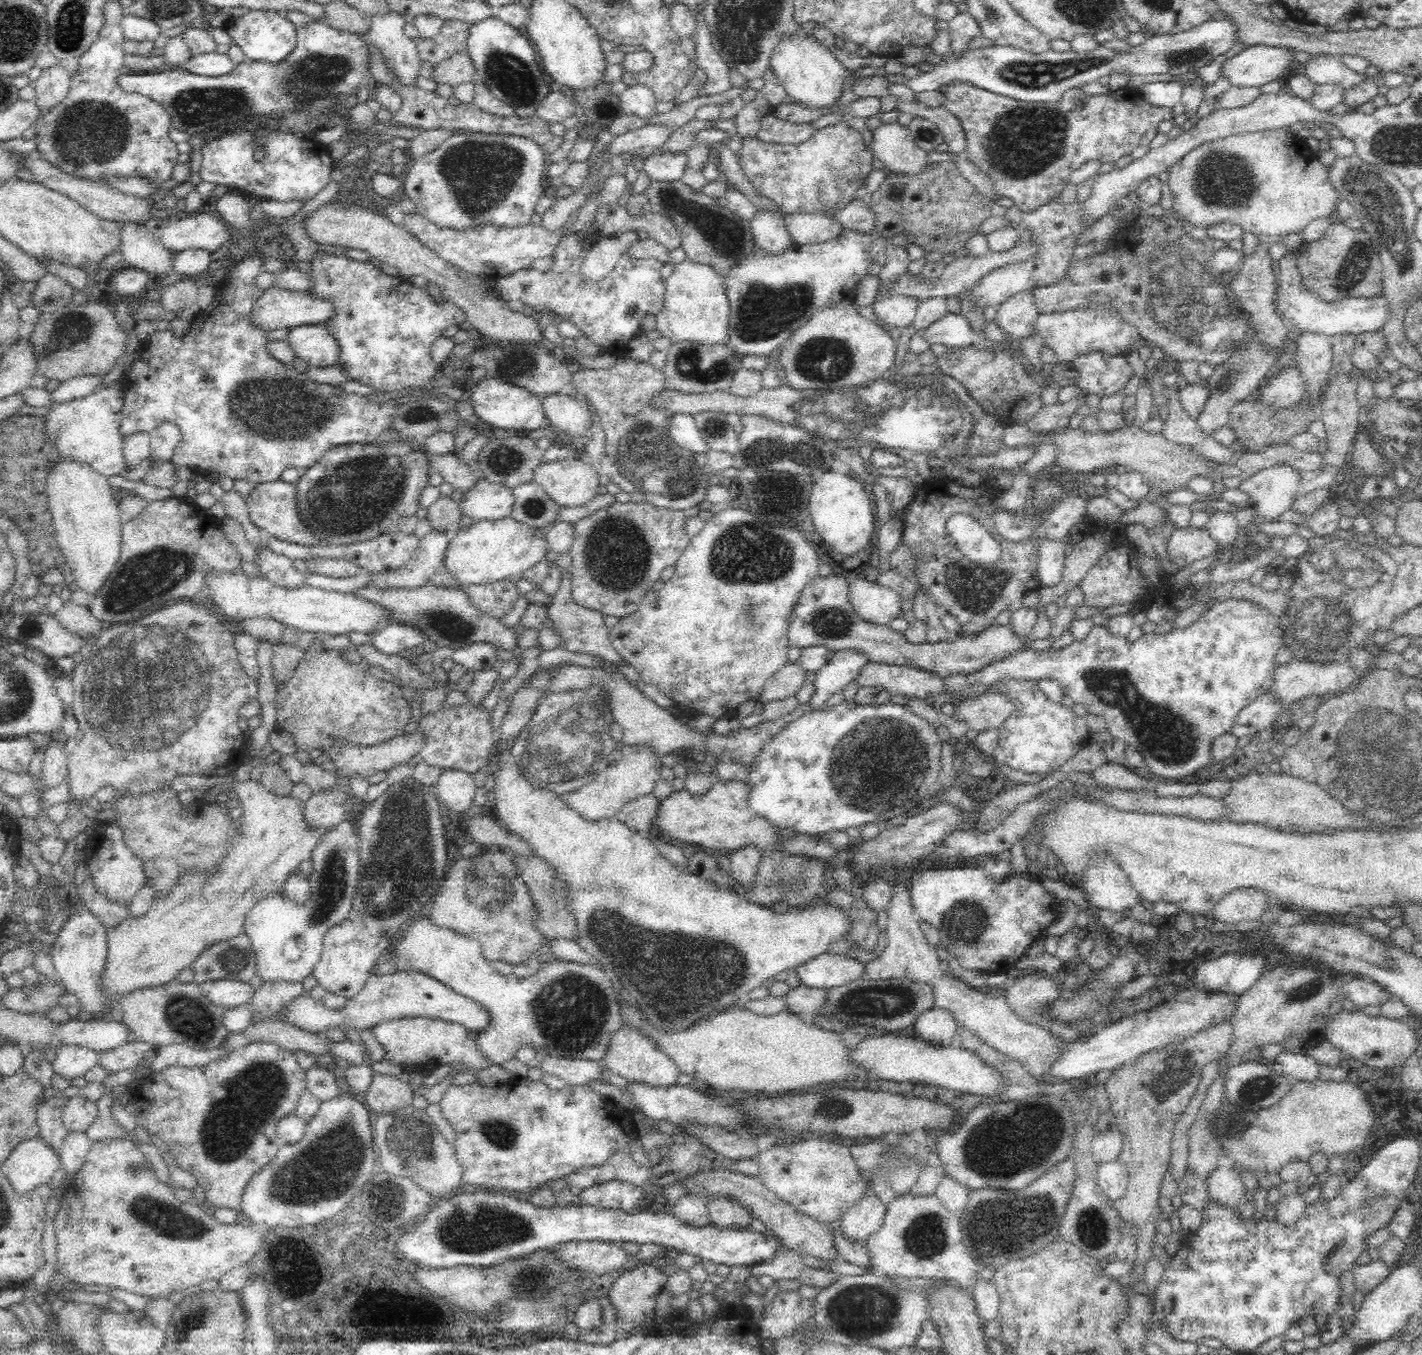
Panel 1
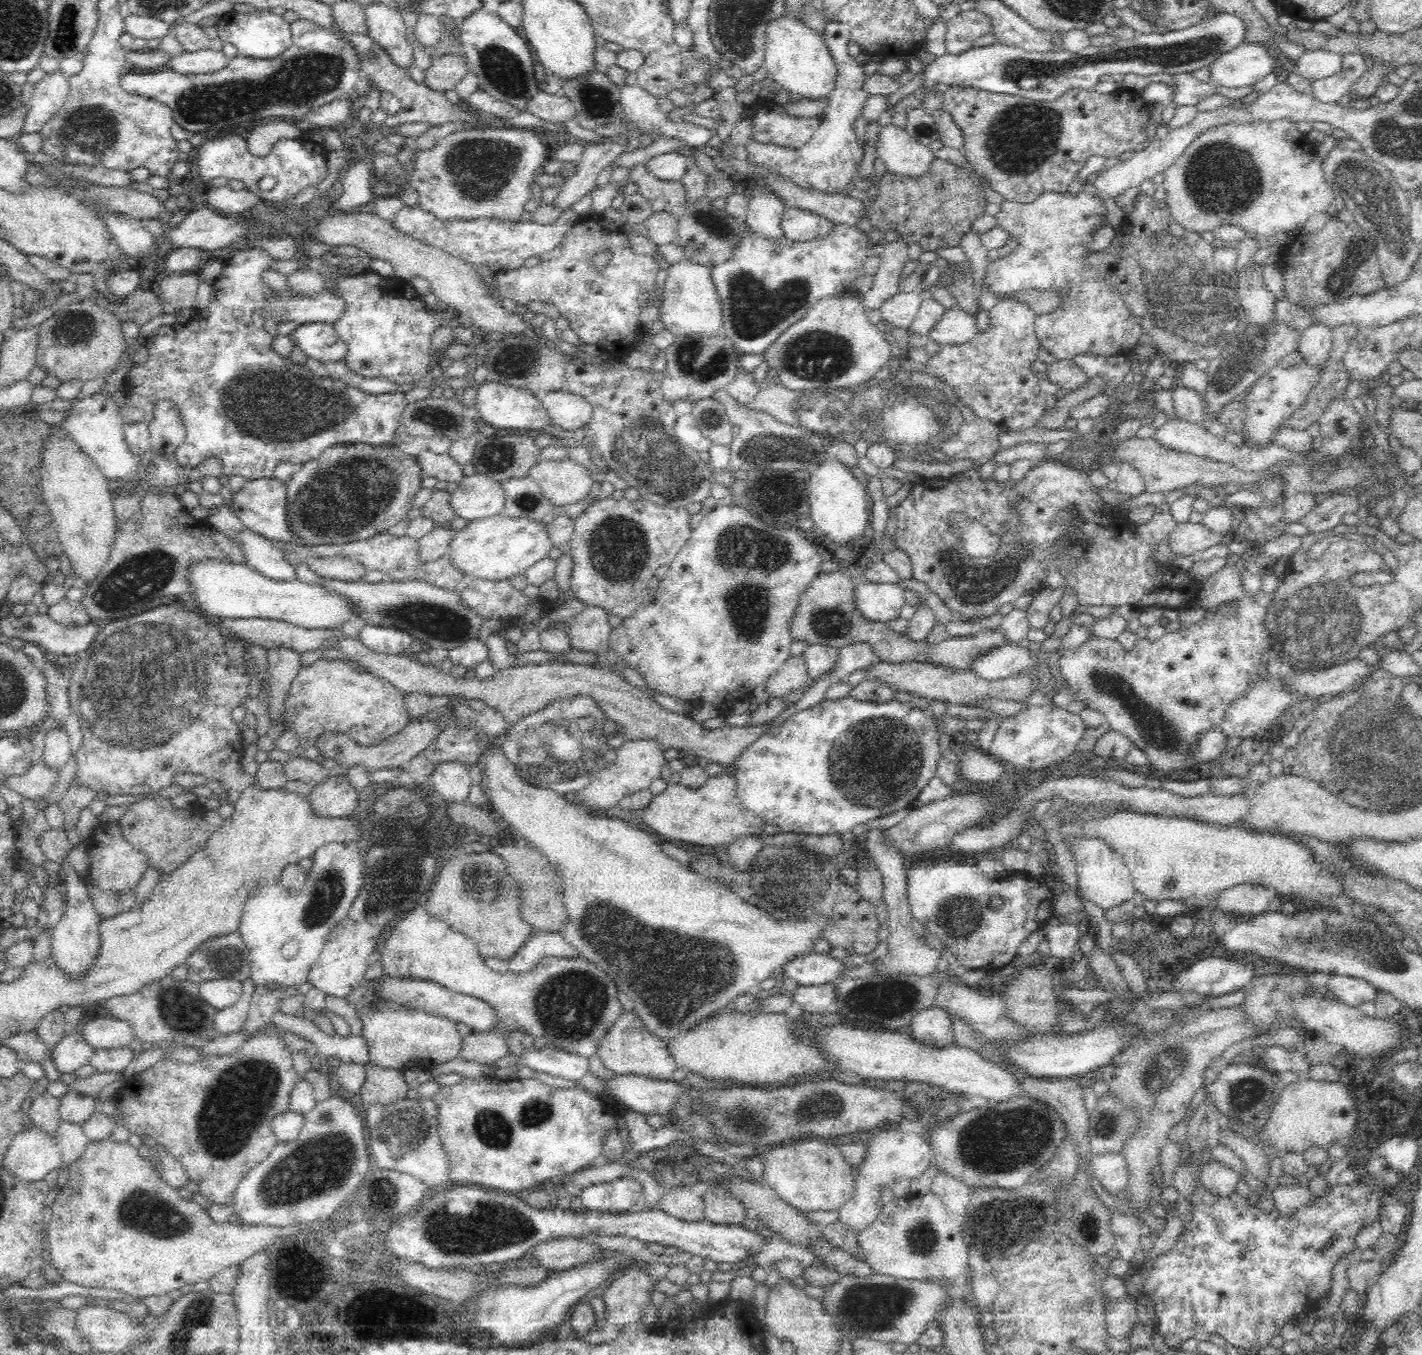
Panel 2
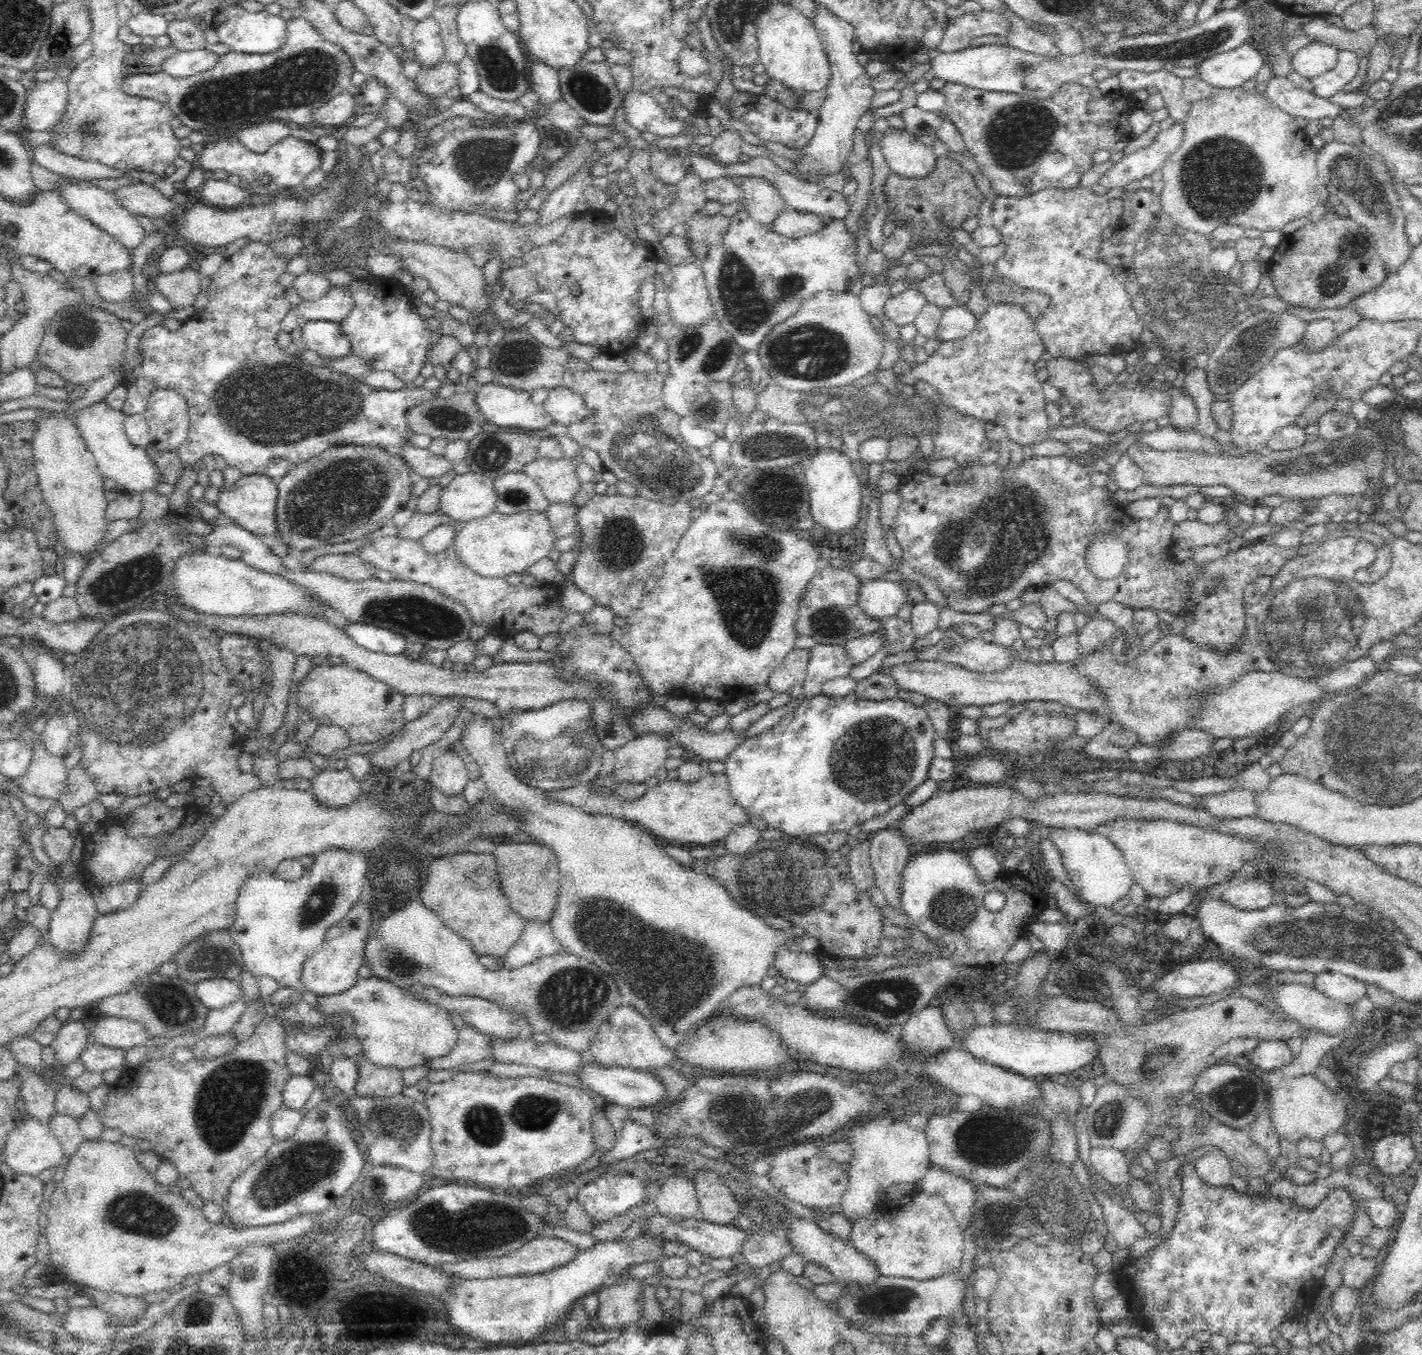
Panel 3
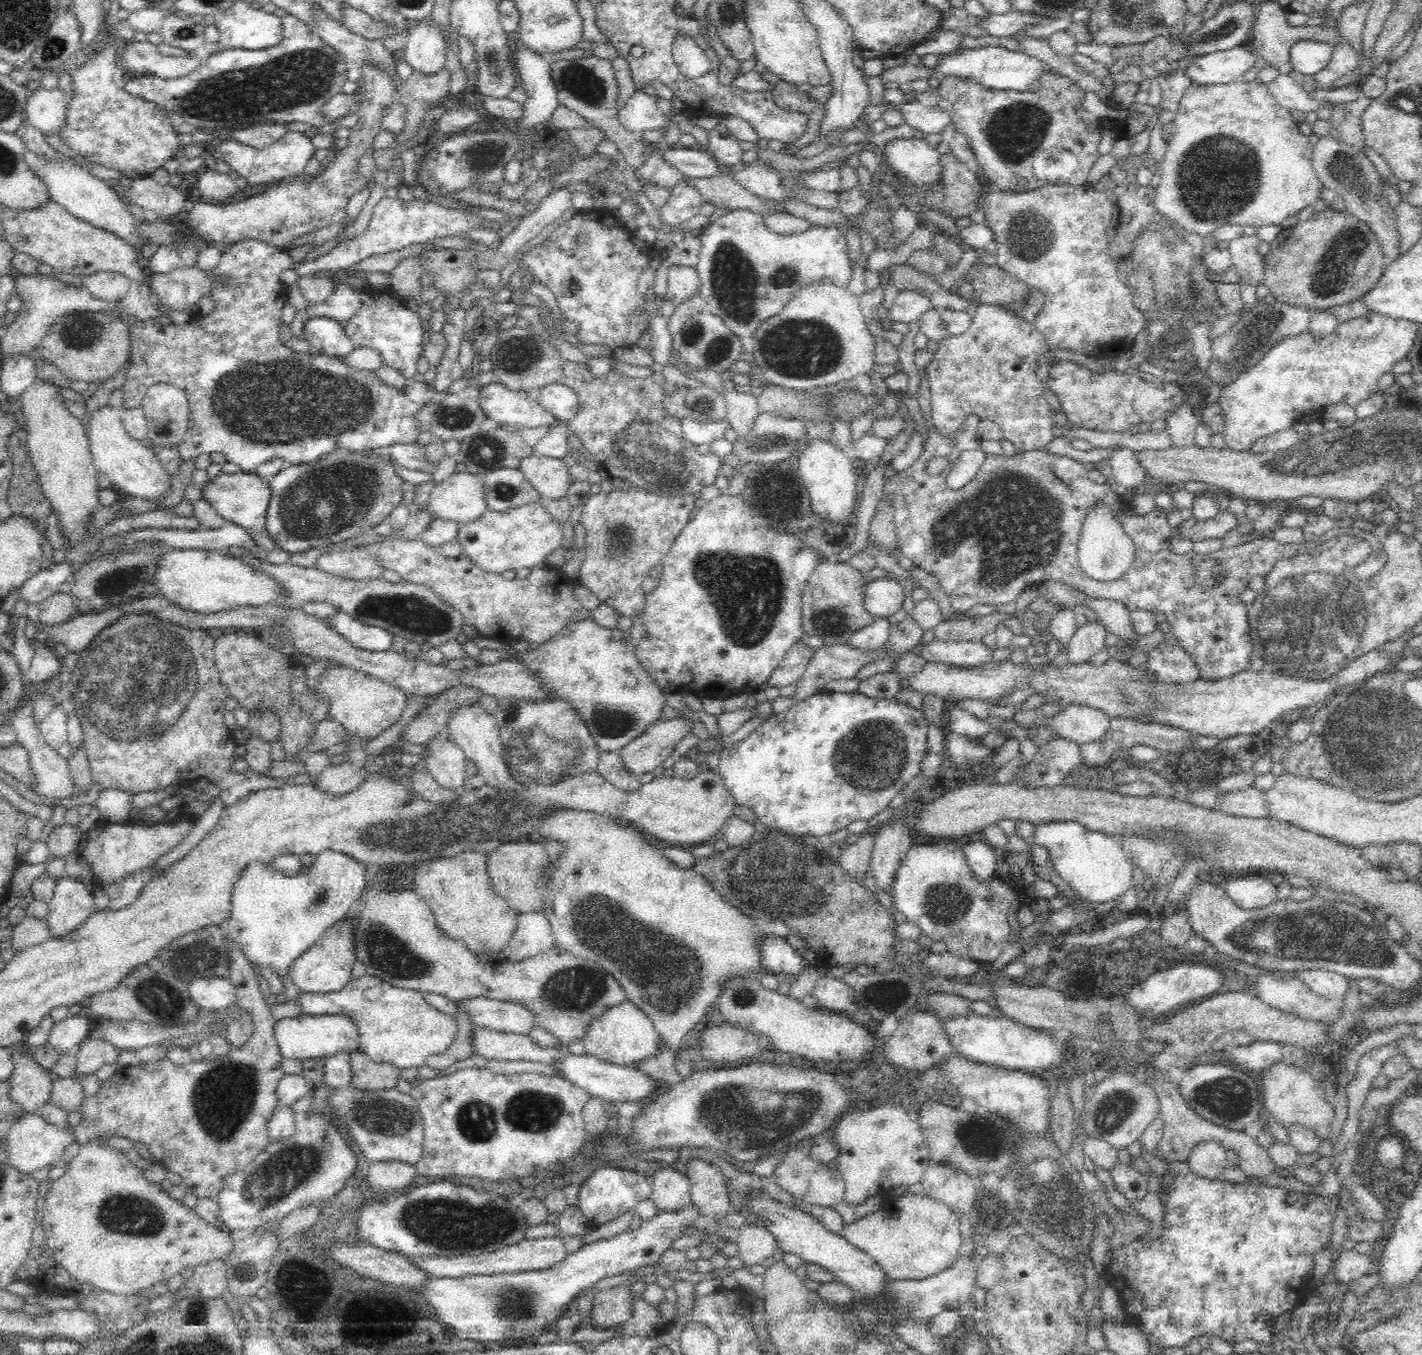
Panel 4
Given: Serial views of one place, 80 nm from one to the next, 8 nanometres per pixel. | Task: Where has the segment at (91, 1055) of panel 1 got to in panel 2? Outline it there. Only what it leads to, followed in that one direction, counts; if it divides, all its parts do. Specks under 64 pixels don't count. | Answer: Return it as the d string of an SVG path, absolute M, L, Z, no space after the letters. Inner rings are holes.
M69 1026L53 1048L52 1058L57 1070L61 1074L68 1074L76 1070L76 1067L85 1065L92 1051L93 1048L80 1035L80 1031L76 1031L76 1027Z

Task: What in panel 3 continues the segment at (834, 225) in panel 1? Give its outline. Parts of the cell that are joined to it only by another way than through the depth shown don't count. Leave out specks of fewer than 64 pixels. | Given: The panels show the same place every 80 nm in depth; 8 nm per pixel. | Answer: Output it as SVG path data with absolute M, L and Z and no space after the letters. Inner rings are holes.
M787 208L778 214L770 230L784 237L804 237L824 228L829 223L824 217Z

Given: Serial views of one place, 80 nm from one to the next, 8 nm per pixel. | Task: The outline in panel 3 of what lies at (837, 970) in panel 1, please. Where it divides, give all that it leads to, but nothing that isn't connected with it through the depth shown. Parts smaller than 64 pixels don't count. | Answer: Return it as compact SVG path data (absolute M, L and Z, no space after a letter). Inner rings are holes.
M780 945L773 954L773 965L786 980L793 980L799 985L814 984L822 978L824 966L816 954Z

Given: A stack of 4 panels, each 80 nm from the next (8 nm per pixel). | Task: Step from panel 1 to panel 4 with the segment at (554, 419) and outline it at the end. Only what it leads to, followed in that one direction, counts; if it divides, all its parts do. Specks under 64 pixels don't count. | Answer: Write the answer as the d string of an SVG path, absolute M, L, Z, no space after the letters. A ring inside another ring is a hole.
M561 382L544 385L533 392L539 405L552 413L555 419L569 421L575 414L579 405L577 394Z

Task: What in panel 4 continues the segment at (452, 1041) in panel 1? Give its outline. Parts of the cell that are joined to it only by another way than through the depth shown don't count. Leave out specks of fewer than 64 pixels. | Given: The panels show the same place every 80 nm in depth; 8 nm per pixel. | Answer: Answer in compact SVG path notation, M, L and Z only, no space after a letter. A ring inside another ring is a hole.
M364 975L352 980L342 990L328 994L298 994L294 998L304 1015L348 1013L358 1027L359 1049L377 1063L392 1063L400 1068L419 1068L429 1056L444 1052L457 1033L457 1019L423 1001L417 991L397 988L379 978Z

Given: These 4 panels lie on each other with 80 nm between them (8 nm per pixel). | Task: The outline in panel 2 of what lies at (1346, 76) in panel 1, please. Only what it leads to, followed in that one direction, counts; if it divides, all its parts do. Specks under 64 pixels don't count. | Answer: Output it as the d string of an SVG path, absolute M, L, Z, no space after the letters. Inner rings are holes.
M1305 48L1304 54L1295 61L1293 70L1311 81L1332 76L1341 69L1341 54L1323 48Z

